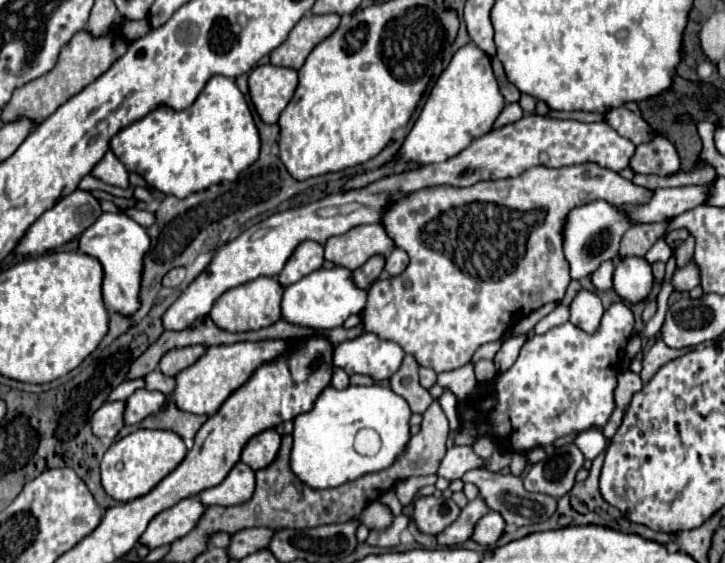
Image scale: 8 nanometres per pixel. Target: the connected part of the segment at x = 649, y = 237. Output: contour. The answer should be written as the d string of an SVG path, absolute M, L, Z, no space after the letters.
M649 223L649 225L633 225L623 241L621 241L621 249L619 255L621 257L645 257L645 253L651 249L651 245L661 239L667 231L667 223Z

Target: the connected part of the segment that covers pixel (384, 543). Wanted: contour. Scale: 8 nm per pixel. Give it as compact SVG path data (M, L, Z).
M399 515L393 519L393 523L385 529L371 529L367 543L369 545L379 545L379 547L395 547L399 545L399 535L407 527L407 517Z

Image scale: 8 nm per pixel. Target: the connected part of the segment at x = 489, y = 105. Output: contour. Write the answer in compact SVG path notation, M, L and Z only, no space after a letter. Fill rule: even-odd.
M467 43L465 47L455 51L455 55L451 57L451 63L443 69L443 73L435 81L435 85L421 109L421 115L417 117L413 129L405 137L401 149L397 151L393 161L385 163L383 167L379 167L375 171L355 175L341 187L341 191L361 189L381 177L387 177L393 173L397 163L429 165L429 163L439 163L439 161L447 161L447 159L455 157L465 147L469 147L473 139L491 131L491 127L493 127L495 119L499 117L499 113L503 111L503 107L505 107L505 99L493 77L491 57L485 51L481 51L475 43Z

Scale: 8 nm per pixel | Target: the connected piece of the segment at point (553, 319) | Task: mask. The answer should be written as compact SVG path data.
M559 305L535 325L535 333L547 333L549 329L563 325L567 321L569 321L569 309L567 309L567 305Z

